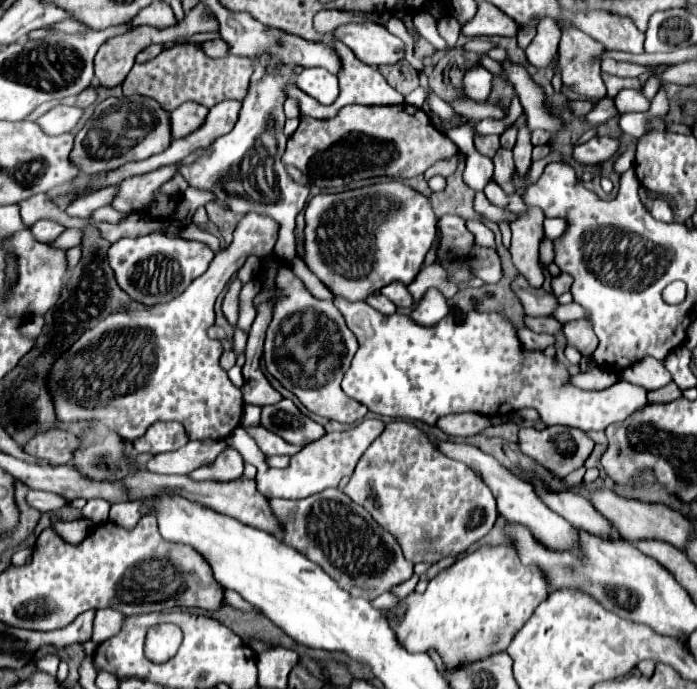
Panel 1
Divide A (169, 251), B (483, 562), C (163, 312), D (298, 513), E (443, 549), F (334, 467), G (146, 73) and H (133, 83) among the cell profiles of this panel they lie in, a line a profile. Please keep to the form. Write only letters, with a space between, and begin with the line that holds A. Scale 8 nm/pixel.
A
B
C
D
E
F
G H

